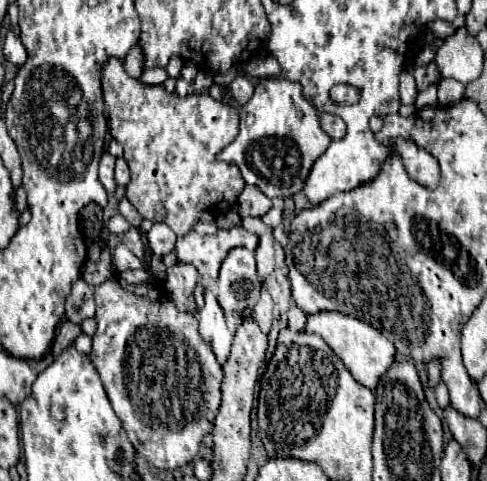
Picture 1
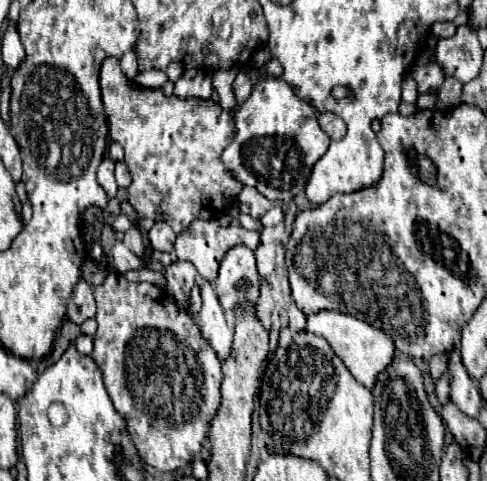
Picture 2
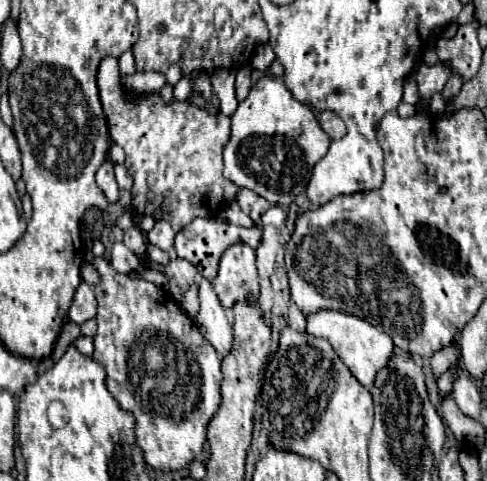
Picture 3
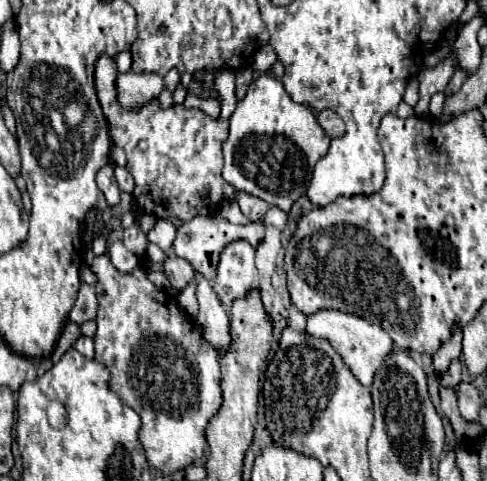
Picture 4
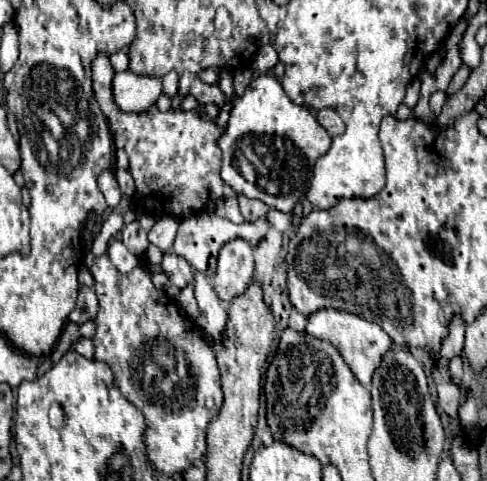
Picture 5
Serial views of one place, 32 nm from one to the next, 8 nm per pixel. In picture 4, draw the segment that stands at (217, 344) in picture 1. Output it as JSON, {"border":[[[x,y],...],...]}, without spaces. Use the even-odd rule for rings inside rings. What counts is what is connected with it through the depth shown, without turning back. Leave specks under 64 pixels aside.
{"border":[[[198,274],[196,282],[196,296],[200,304],[200,312],[196,316],[196,324],[202,330],[202,336],[216,346],[216,350],[226,350],[230,344],[228,336],[228,312],[224,304],[218,300],[216,292],[210,286],[210,280],[206,280],[202,274]]]}

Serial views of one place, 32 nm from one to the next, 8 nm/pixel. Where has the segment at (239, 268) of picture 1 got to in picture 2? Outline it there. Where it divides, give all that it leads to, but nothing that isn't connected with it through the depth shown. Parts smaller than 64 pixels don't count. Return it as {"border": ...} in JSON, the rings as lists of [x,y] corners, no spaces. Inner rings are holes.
{"border":[[[232,246],[220,262],[214,286],[224,310],[232,310],[238,304],[254,304],[260,294],[260,276],[254,252],[246,246]]]}

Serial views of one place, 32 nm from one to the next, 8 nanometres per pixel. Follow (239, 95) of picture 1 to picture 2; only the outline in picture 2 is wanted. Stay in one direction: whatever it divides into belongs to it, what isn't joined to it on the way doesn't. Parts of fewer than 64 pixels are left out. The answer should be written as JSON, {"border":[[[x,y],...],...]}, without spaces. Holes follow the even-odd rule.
{"border":[[[240,70],[238,76],[236,76],[236,80],[234,80],[236,100],[244,102],[250,96],[250,88],[252,88],[252,82],[250,82],[250,76],[248,76],[248,70]]]}

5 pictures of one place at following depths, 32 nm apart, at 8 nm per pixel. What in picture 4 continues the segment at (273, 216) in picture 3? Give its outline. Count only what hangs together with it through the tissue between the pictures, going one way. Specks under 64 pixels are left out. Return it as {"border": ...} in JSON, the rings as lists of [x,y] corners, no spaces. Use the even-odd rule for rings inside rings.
{"border":[[[270,208],[266,212],[266,216],[264,216],[264,222],[276,226],[278,230],[284,230],[288,226],[288,214],[286,212],[280,212],[280,208]]]}

